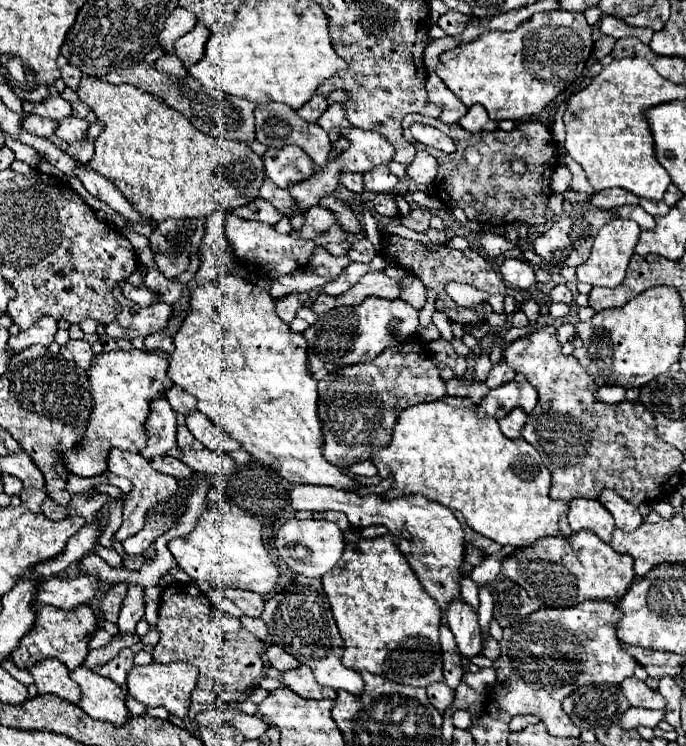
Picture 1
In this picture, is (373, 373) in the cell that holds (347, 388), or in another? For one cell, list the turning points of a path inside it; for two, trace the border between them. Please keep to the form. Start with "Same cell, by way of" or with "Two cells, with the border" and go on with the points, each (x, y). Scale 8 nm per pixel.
Same cell, by way of (366, 373)

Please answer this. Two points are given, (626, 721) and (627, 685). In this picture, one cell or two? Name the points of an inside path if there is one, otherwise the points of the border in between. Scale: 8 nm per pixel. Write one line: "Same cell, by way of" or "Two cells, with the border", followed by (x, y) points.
Two cells, with the border (630, 708), (644, 708), (650, 710), (660, 710), (666, 708)

